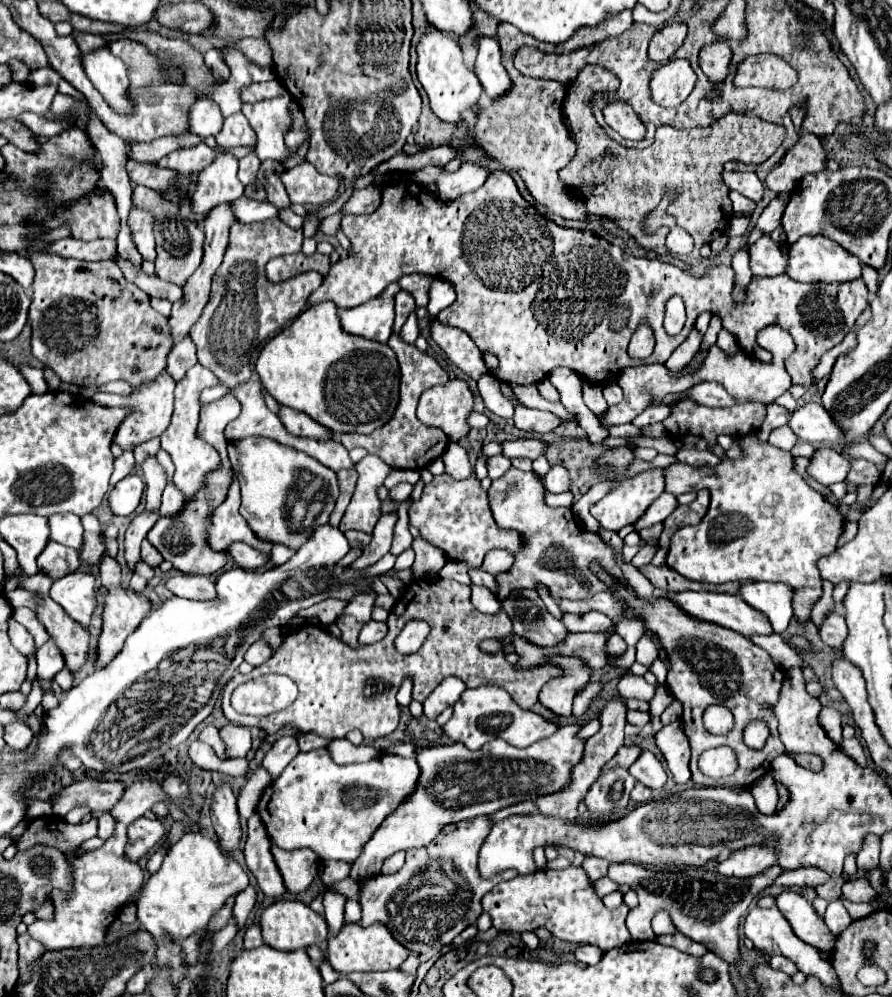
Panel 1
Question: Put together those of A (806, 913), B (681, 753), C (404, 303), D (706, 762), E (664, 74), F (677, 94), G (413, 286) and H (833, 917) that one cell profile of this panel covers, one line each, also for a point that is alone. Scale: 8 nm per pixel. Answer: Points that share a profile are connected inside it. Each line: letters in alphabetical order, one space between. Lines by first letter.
A
B
C
D
E F
G
H

